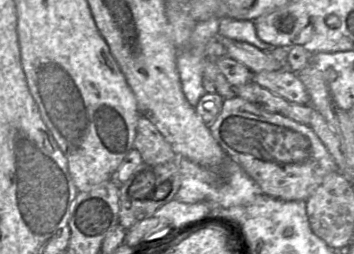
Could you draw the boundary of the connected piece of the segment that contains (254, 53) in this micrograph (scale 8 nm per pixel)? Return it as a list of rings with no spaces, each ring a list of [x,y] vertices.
[[[216,36],[225,46],[227,56],[237,60],[253,73],[261,71],[279,71],[285,69],[285,63],[280,63],[269,54],[255,46],[222,36]]]

